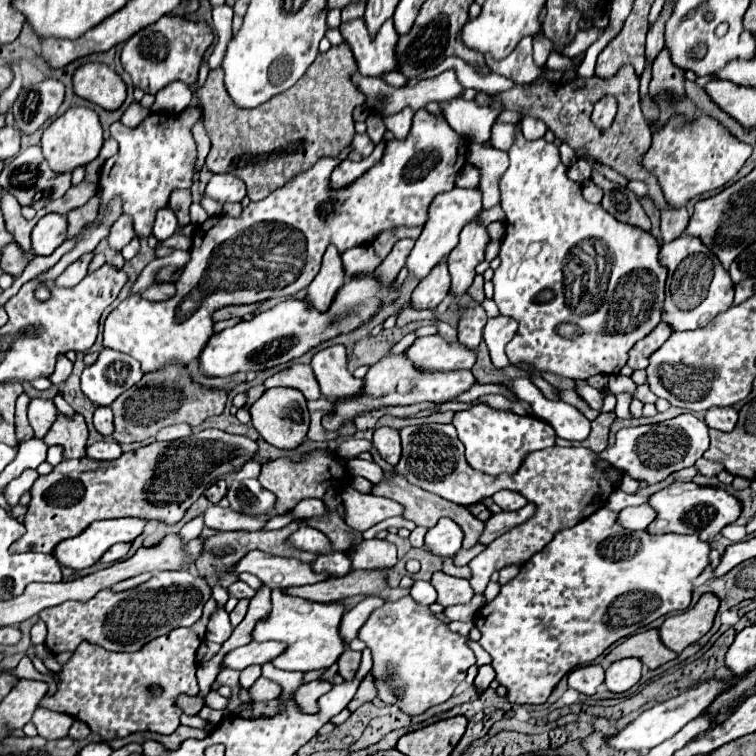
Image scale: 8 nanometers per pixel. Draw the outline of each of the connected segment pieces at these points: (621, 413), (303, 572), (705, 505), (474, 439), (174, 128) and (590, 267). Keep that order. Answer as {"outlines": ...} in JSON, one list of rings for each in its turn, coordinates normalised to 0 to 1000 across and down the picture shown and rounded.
{"outlines":[[[[824,520],[815,522],[816,533],[813,538],[813,548],[817,553],[823,554],[833,554],[833,533],[835,533],[835,524],[833,521]]],[[[332,728],[327,730],[308,751],[306,751],[308,759],[319,759],[319,757],[329,757],[329,759],[337,759],[345,770],[351,770],[351,775],[356,778],[377,778],[377,775],[401,775],[401,772],[417,772],[422,767],[430,767],[430,765],[422,765],[422,759],[417,759],[411,754],[409,746],[401,746],[390,738],[369,738],[369,735],[358,735],[358,733],[351,733],[351,730],[343,730],[343,728]]],[[[890,638],[888,643],[858,656],[856,667],[869,677],[866,688],[856,696],[858,706],[922,706],[925,714],[940,717],[954,698],[972,690],[980,680],[980,664],[954,646],[927,646],[919,638]]],[[[642,532],[602,545],[599,563],[615,590],[618,611],[628,622],[649,630],[681,627],[697,601],[734,587],[734,569],[721,556],[710,550],[687,550],[676,542],[655,542]]],[[[250,140],[239,151],[197,151],[181,169],[168,169],[160,161],[147,164],[147,180],[157,190],[157,201],[144,209],[131,230],[131,270],[142,280],[147,265],[160,265],[163,283],[176,288],[176,302],[184,315],[194,315],[202,304],[202,291],[205,280],[216,275],[224,267],[224,257],[231,249],[250,249],[255,243],[255,230],[258,230],[258,214],[261,214],[261,188],[255,183],[253,169],[263,161],[266,156],[266,143],[263,140]]],[[[689,177],[684,180],[681,190],[673,198],[673,222],[671,228],[663,233],[660,249],[663,249],[663,275],[671,286],[671,312],[663,323],[663,349],[655,357],[652,365],[652,376],[655,376],[655,402],[660,405],[660,413],[668,418],[676,418],[687,426],[687,434],[679,444],[679,450],[671,455],[671,474],[679,484],[684,481],[700,481],[708,489],[718,492],[731,492],[747,500],[758,500],[758,503],[776,503],[779,497],[787,495],[819,495],[819,489],[827,484],[829,479],[829,466],[835,463],[835,458],[840,452],[845,452],[848,447],[853,447],[858,439],[864,439],[864,434],[874,426],[877,418],[877,399],[880,399],[880,370],[882,370],[882,354],[872,349],[872,331],[874,323],[872,317],[840,299],[824,296],[816,288],[811,288],[808,283],[803,283],[795,272],[787,270],[776,270],[769,259],[769,243],[758,241],[750,233],[750,220],[742,214],[742,204],[739,196],[729,188],[721,188],[718,183],[713,185],[694,185]]]]}

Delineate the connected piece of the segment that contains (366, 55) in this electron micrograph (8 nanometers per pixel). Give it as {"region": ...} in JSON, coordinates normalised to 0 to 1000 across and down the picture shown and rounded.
{"region":[[[480,24],[451,34],[451,45],[464,58],[478,98],[504,101],[522,93],[522,56],[528,45],[517,24],[501,37],[496,48],[488,45]]]}

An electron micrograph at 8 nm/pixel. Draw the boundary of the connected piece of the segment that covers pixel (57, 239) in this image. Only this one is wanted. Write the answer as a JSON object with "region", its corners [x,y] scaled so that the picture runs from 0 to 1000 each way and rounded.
{"region":[[[75,280],[57,286],[41,310],[44,331],[49,339],[67,336],[86,315],[89,315],[89,288]]]}

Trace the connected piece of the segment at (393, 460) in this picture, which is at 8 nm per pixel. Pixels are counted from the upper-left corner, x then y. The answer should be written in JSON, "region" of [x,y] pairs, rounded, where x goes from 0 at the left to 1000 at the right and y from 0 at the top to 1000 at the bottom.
{"region":[[[496,566],[493,571],[493,590],[499,593],[501,603],[522,616],[530,603],[530,582],[528,582],[528,569],[522,566]]]}

